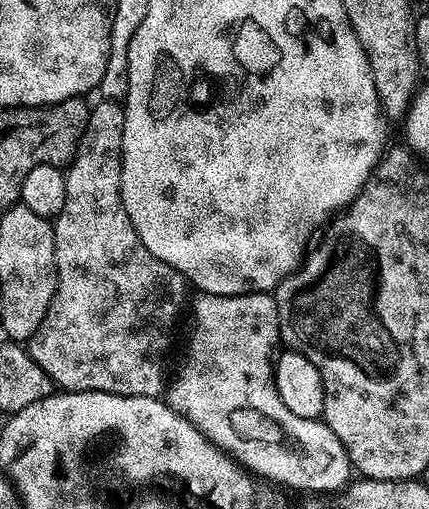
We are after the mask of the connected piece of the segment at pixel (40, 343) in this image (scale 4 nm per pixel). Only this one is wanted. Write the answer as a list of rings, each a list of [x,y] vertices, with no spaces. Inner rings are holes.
[[[106,99],[96,100],[96,105],[90,106],[87,115],[87,126],[79,140],[79,146],[75,152],[75,158],[65,169],[65,205],[59,216],[54,218],[55,226],[55,266],[57,267],[57,287],[53,299],[49,303],[49,309],[37,331],[26,342],[25,348],[31,354],[31,358],[49,375],[60,390],[68,393],[84,393],[85,391],[101,391],[112,393],[122,397],[159,397],[165,389],[165,377],[163,381],[163,356],[171,345],[171,328],[183,309],[183,300],[187,297],[188,282],[169,263],[157,259],[153,251],[141,243],[133,223],[129,223],[129,215],[125,215],[125,203],[121,199],[121,167],[123,166],[123,132],[125,131],[125,108],[119,101]]]

